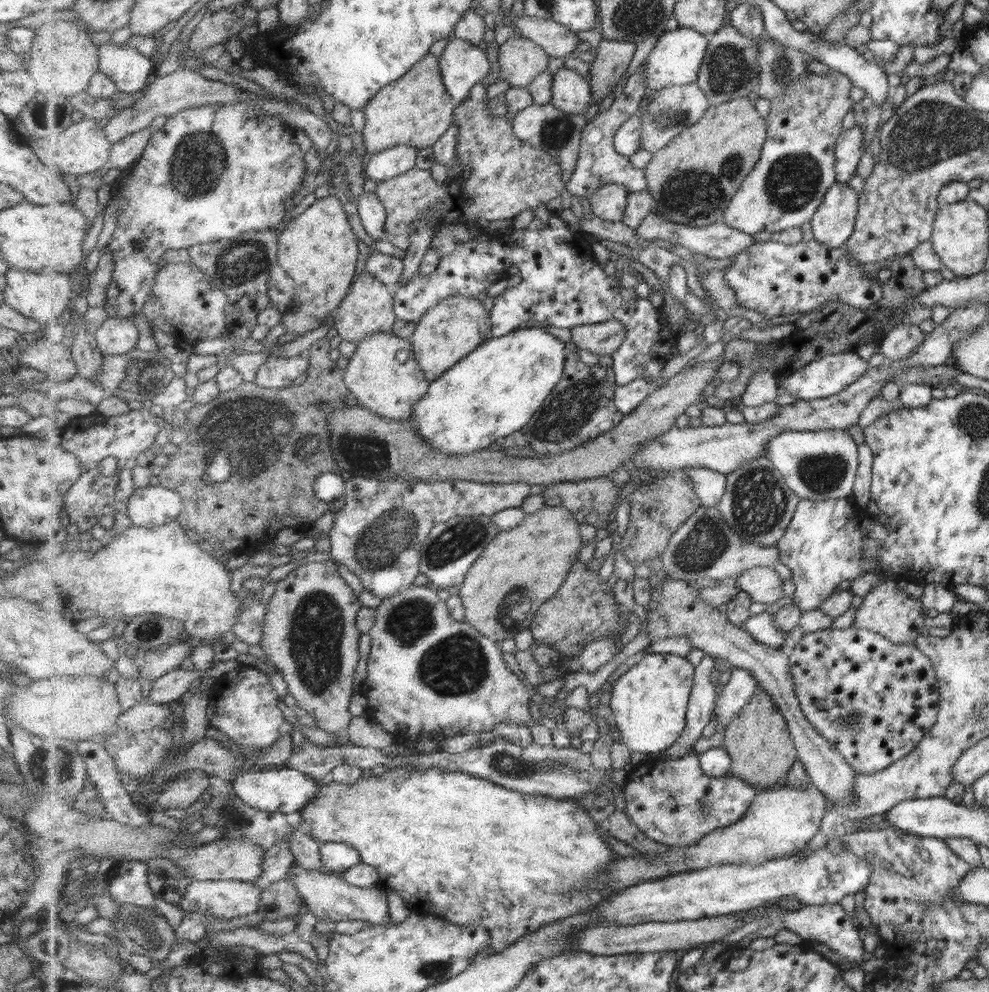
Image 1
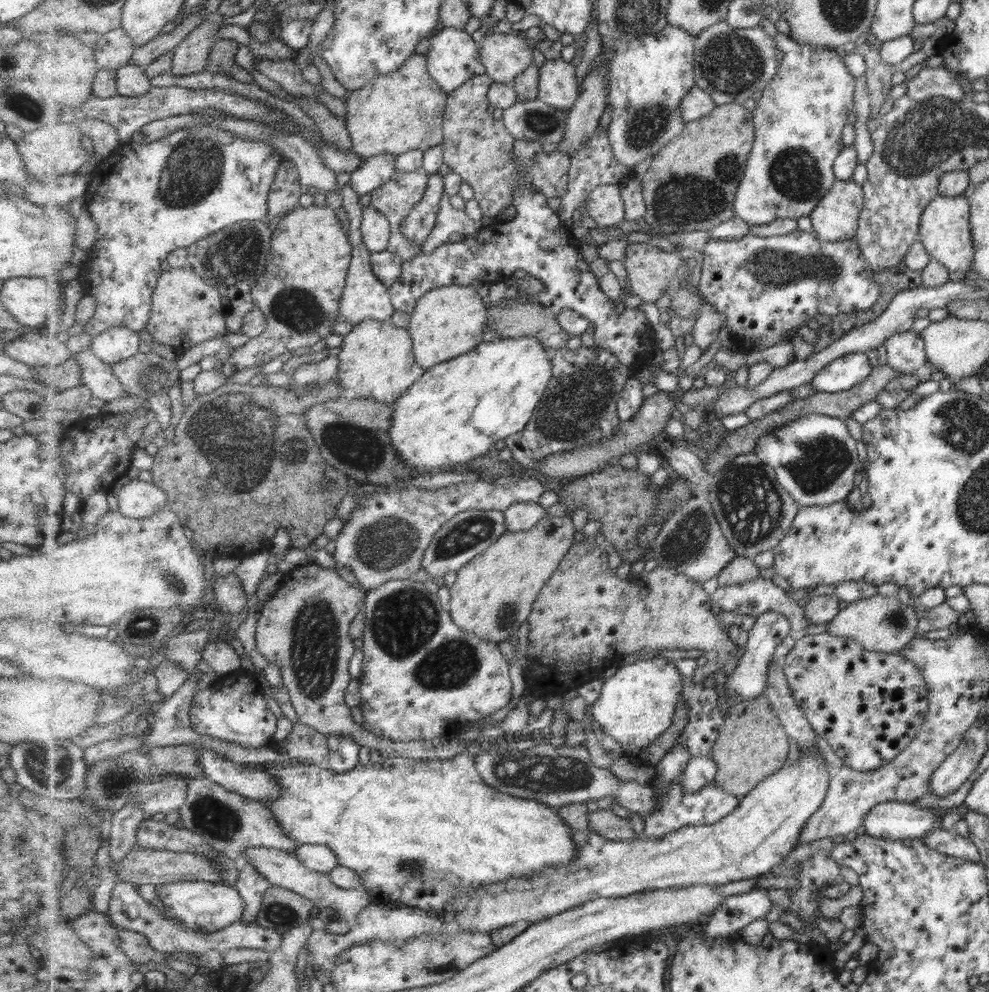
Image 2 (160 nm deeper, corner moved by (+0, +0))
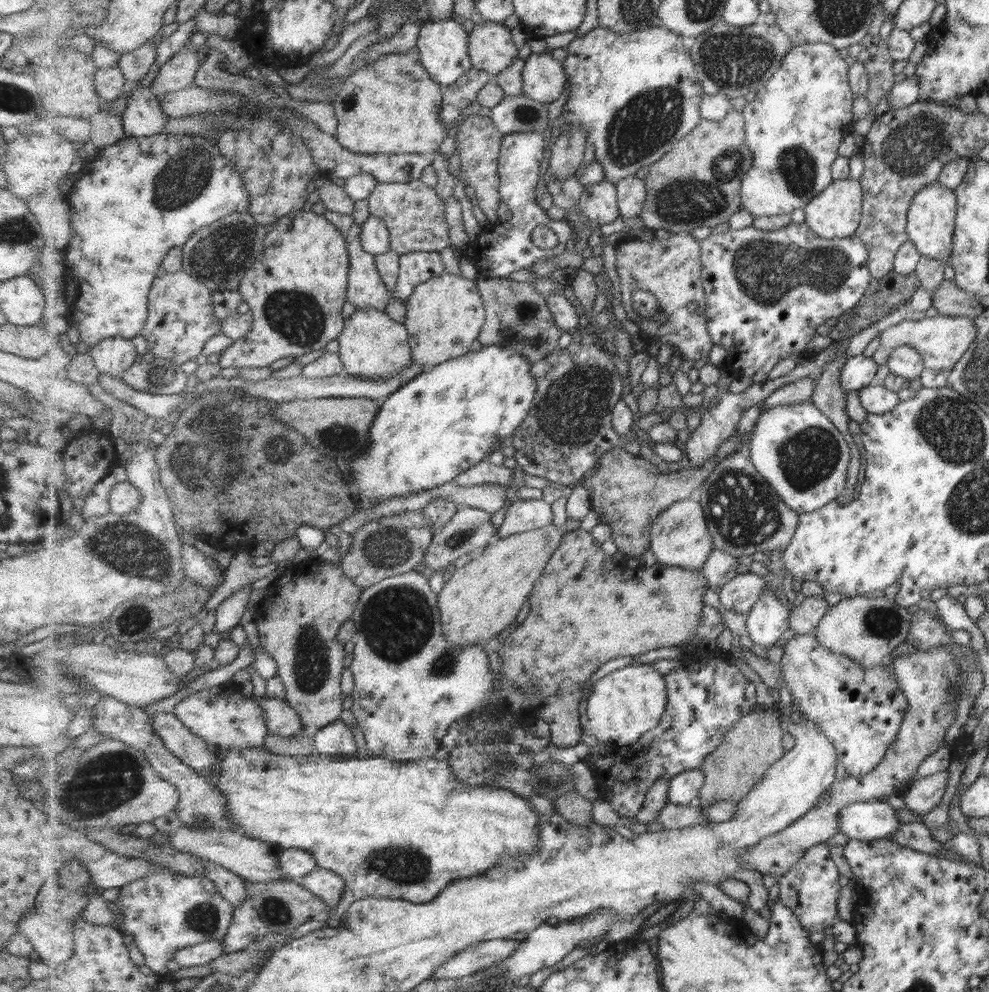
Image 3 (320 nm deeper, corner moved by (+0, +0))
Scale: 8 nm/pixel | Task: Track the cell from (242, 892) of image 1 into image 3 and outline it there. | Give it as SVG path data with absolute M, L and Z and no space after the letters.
M171 869L150 872L147 876L120 888L118 908L122 912L122 932L131 934L133 943L145 955L150 971L167 976L167 964L180 948L224 938L234 919L235 907L214 889L207 876L187 876Z

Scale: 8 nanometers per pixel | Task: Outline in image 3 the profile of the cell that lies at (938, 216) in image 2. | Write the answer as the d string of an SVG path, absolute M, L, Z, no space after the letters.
M936 181L926 184L911 197L905 215L905 234L907 234L907 241L913 244L921 256L943 264L949 262L951 244L953 244L955 205L954 191L941 186Z

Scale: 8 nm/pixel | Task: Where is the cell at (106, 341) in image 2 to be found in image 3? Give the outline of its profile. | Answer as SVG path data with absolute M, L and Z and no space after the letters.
M110 336L87 350L100 373L119 379L140 358L133 340L123 337Z

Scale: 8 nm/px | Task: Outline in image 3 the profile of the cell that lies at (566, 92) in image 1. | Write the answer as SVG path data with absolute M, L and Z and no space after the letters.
M549 51L532 53L526 59L524 66L524 94L542 103L555 102L563 94L567 86L568 78L564 69L564 63L555 60Z

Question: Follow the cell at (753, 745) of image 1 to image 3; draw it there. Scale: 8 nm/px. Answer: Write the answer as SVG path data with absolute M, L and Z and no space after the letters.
M756 706L755 711L743 717L727 735L720 748L705 759L702 767L707 782L701 789L698 804L708 806L720 800L741 802L748 792L752 792L759 781L763 780L770 768L786 753L783 748L783 735L786 724L778 709L766 712Z

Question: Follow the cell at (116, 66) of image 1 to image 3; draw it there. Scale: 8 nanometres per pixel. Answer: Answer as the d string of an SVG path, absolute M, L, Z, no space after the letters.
M129 85L130 97L121 118L127 137L147 137L166 132L171 118L160 106L158 96L150 87L140 88Z

